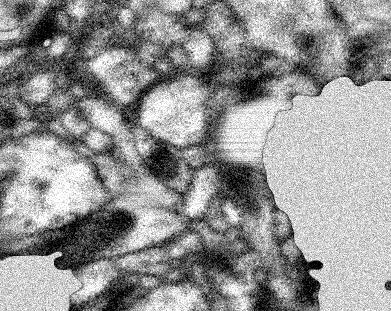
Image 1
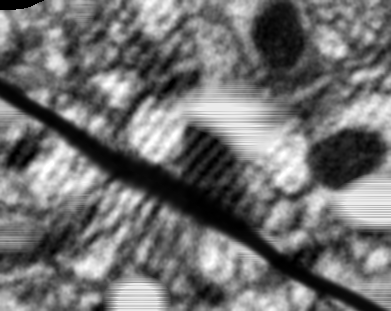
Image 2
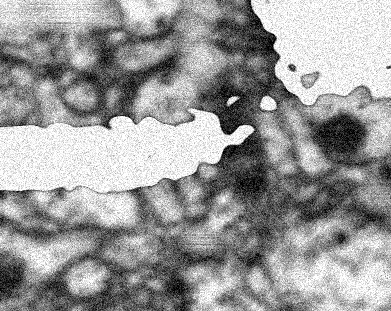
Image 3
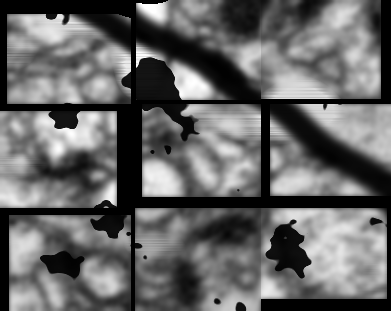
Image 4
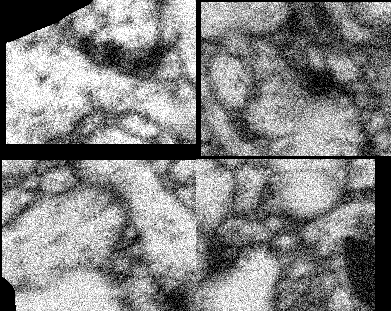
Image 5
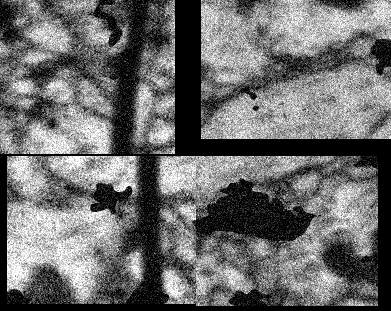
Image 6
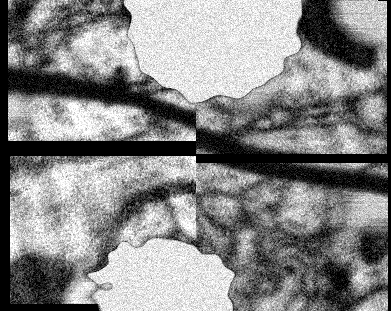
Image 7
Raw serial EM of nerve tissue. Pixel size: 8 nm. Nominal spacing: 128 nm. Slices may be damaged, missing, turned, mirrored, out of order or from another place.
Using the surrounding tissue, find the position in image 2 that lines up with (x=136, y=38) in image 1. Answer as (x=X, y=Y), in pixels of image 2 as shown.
(x=123, y=60)

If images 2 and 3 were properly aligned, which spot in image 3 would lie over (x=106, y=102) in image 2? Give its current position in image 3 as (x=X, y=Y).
(x=115, y=87)

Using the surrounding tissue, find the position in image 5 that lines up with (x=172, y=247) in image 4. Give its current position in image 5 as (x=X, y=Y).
(x=205, y=45)

